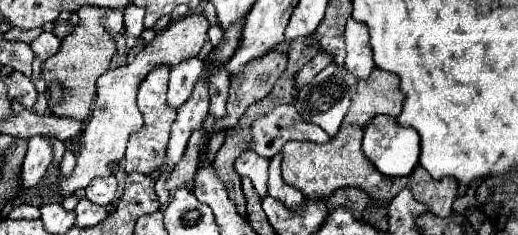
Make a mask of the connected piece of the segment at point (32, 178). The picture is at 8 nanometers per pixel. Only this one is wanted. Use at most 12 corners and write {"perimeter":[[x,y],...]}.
{"perimeter":[[42,135],[28,143],[22,185],[38,185],[52,165],[50,141]]}

